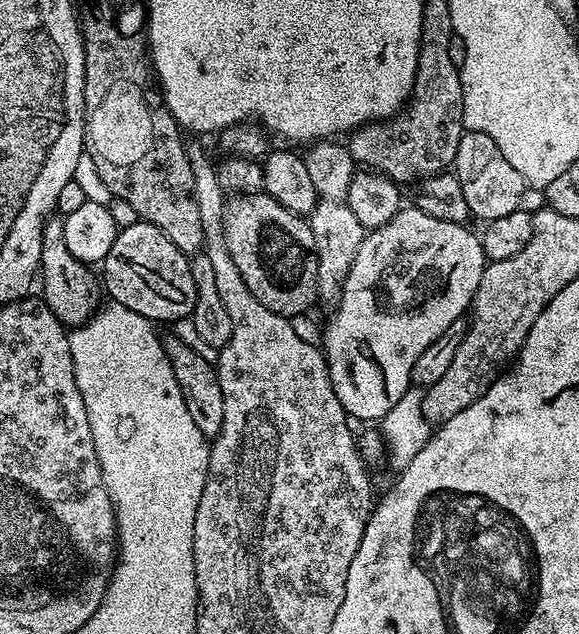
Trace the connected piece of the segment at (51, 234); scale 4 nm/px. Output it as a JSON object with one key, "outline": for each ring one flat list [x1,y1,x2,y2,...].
{"outline":[[57,214,50,215,45,221,43,238,41,239,41,266,39,269,39,284,41,280,41,298,53,313,66,326,80,326,94,315,100,307,100,296,103,288,93,277,94,269,85,264,71,250,67,250,67,242,63,238,64,219]]}

